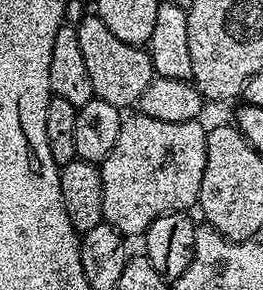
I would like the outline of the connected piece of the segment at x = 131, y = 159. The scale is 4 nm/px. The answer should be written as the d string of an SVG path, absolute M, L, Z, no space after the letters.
M139 113L121 118L118 129L118 141L114 149L99 164L102 177L102 209L104 222L118 229L125 237L143 236L145 229L160 215L171 211L187 212L195 208L200 201L202 173L206 169L206 149L208 148L208 131L200 121L154 121Z

